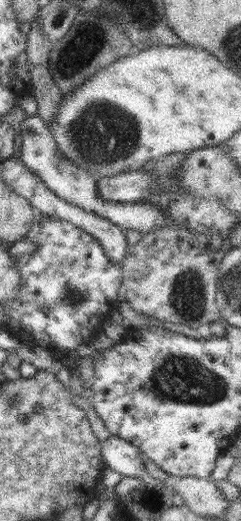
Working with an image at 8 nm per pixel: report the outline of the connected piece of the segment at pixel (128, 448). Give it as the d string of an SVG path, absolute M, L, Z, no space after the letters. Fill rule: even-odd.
M115 435L101 441L101 454L107 468L124 476L139 477L145 473L144 458L136 446Z

